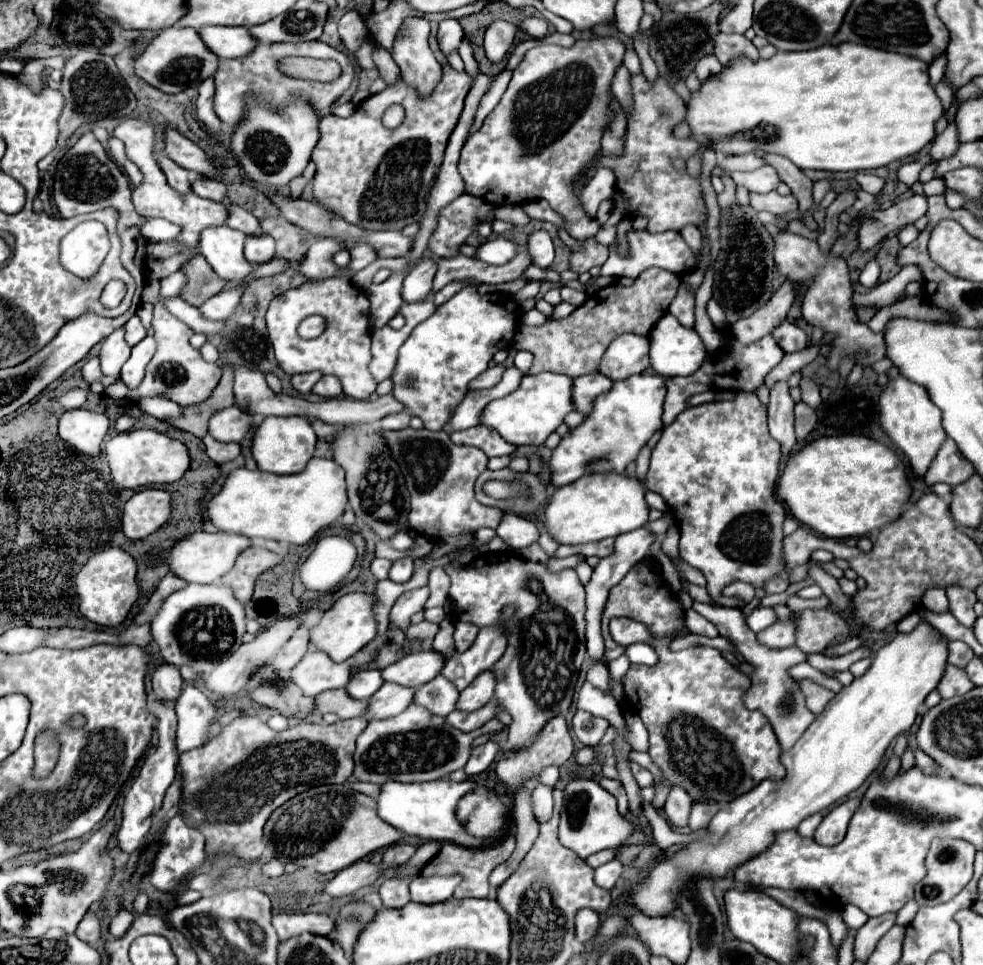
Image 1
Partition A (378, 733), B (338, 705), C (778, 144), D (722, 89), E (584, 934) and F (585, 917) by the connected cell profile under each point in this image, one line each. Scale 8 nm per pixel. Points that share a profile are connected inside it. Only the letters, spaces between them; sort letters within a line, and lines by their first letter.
A
B
C D
E F

